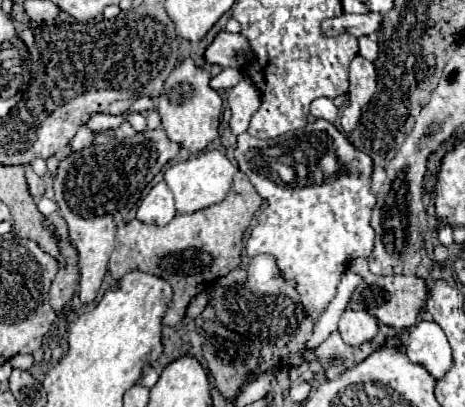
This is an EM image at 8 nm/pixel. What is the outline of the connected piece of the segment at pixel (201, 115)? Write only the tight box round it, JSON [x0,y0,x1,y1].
[158,59,222,153]

